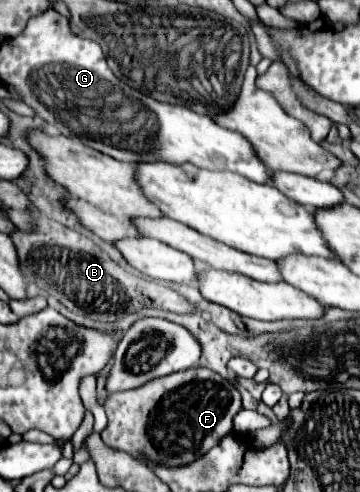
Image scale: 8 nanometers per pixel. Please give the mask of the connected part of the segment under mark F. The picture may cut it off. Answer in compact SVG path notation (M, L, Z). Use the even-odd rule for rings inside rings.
M196 366L150 380L136 390L108 396L104 402L108 426L100 436L106 446L128 452L140 462L178 468L192 464L216 446L224 434L232 432L232 418L240 408L240 392L234 384L208 368Z

